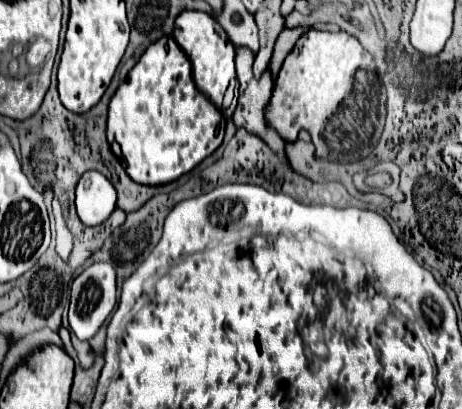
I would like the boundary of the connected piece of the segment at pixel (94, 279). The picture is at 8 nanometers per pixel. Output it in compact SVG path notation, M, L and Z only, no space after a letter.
M96 262L88 266L74 282L72 282L72 294L70 294L70 310L68 310L68 322L72 332L80 340L90 340L104 320L110 316L110 312L116 306L116 272L106 262Z

